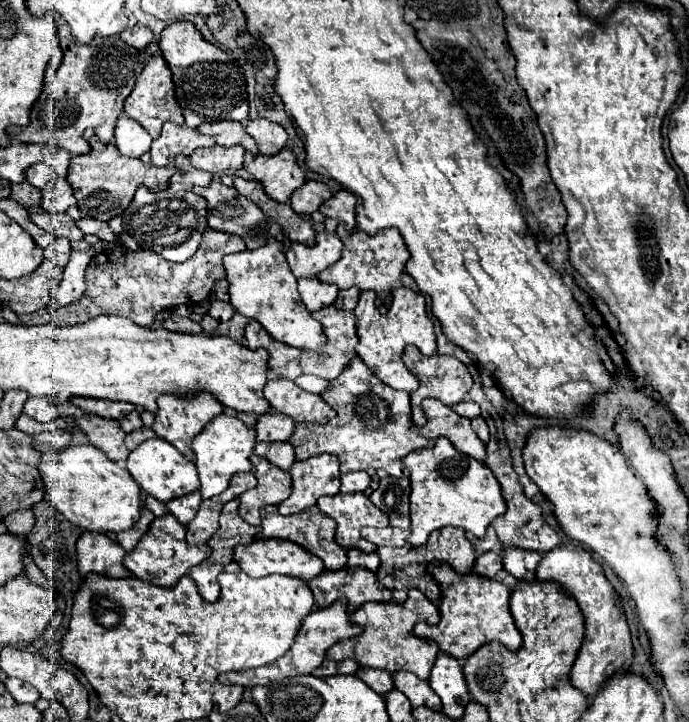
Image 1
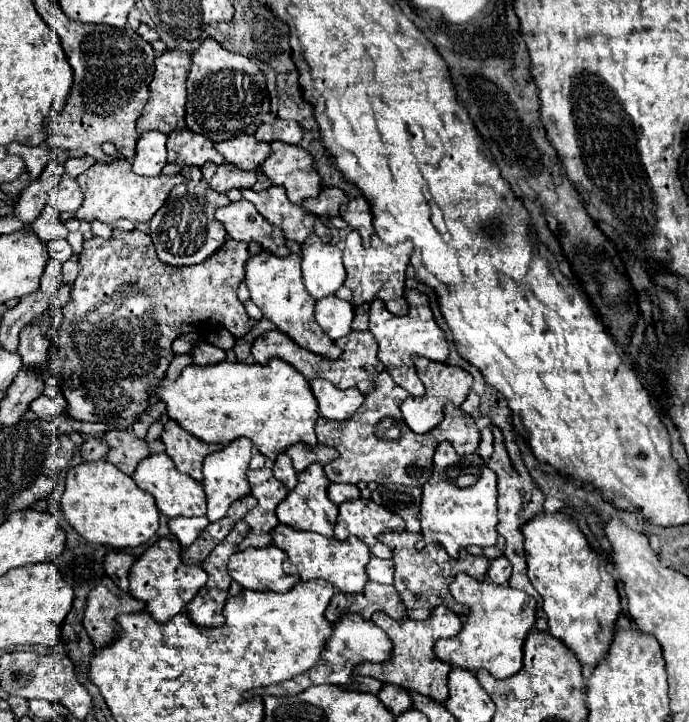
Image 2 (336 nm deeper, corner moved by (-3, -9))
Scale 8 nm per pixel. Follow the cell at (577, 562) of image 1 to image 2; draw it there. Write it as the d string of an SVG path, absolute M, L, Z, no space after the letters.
M540 512L520 530L524 534L528 578L544 600L542 608L550 634L564 642L582 664L596 666L610 648L616 618L622 610L616 580L606 572L606 558L590 548L576 522L564 512Z

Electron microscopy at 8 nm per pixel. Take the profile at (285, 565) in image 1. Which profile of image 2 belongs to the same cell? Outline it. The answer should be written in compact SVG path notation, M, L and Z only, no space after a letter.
M276 546L238 550L228 560L228 572L246 590L288 592L298 582L282 572L282 550Z

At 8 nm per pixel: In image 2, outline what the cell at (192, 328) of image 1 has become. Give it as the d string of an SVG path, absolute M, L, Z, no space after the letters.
M208 342L198 344L192 352L192 362L196 366L212 366L212 364L218 364L218 362L224 362L224 360L226 360L226 352L218 346L208 344Z

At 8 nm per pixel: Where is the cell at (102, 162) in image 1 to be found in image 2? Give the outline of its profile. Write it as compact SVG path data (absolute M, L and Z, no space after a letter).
M116 158L106 164L94 164L84 174L78 176L78 184L84 192L84 204L76 212L76 218L94 222L100 220L104 224L114 224L120 218L132 220L132 222L150 222L152 214L158 212L158 208L166 202L170 190L184 182L182 174L176 176L158 176L158 178L144 178L134 174L132 164L126 158Z

